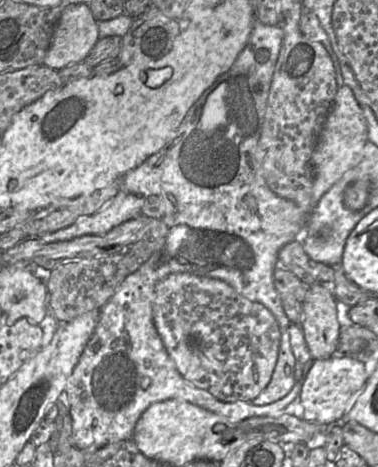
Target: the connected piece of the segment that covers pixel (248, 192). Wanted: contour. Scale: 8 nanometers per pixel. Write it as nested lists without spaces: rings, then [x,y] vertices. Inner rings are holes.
[[[254,19],[248,41],[242,52],[238,55],[234,65],[229,71],[221,75],[214,82],[214,84],[209,87],[194,103],[194,105],[189,109],[177,131],[173,134],[172,139],[170,139],[158,152],[150,156],[141,165],[125,174],[122,177],[120,190],[118,191],[117,195],[114,198],[110,199],[108,202],[106,202],[96,213],[81,216],[74,224],[40,237],[42,242],[49,244],[72,240],[74,238],[85,235],[103,235],[111,231],[116,226],[140,216],[144,203],[148,197],[154,195],[162,196],[166,199],[166,214],[164,215],[164,217],[161,220],[153,219],[152,222],[150,222],[150,229],[147,231],[147,233],[145,233],[145,235],[130,248],[126,248],[125,250],[112,256],[94,256],[92,258],[78,259],[68,263],[63,263],[52,269],[50,272],[47,281],[48,312],[51,313],[59,323],[66,323],[84,313],[93,310],[100,310],[100,319],[96,326],[94,334],[88,341],[77,365],[75,366],[71,376],[68,379],[68,383],[65,388],[65,394],[67,396],[69,410],[72,416],[73,441],[77,447],[82,449],[97,449],[114,442],[132,439],[134,428],[141,415],[152,404],[168,399],[185,400],[206,410],[214,412],[220,416],[223,416],[231,422],[239,422],[257,416],[274,417],[283,415],[283,410],[299,396],[303,381],[296,382],[294,378],[296,359],[294,357],[290,344],[289,326],[291,322],[283,309],[282,298],[277,292],[274,285],[274,270],[277,266],[279,266],[278,252],[284,245],[294,240],[302,244],[305,240],[307,235],[306,224],[309,214],[306,214],[293,201],[278,196],[269,188],[263,173],[262,150],[260,149],[260,138],[262,134],[263,123],[265,120],[265,112],[269,98],[271,82],[282,42],[283,30],[279,25],[265,25],[258,19]],[[174,273],[190,273],[198,276],[209,277],[224,281],[229,284],[237,293],[241,294],[251,301],[258,302],[264,305],[275,316],[281,332],[281,341],[277,362],[268,386],[253,401],[220,401],[206,390],[199,389],[192,385],[178,371],[174,361],[169,356],[162,342],[162,339],[159,336],[153,321],[153,302],[155,298],[155,288],[160,281],[162,281],[170,274]]]

